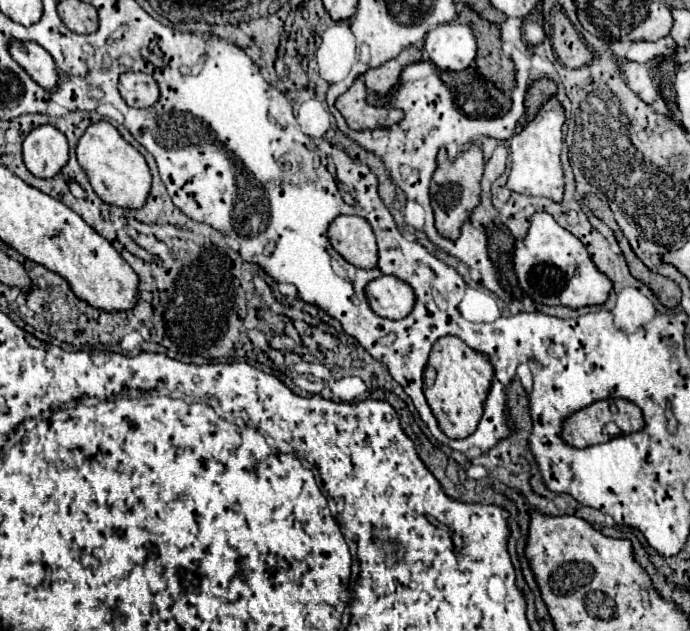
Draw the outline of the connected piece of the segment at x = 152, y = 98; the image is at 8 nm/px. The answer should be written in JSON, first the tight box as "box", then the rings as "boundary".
{"box":[118,72,158,108],"boundary":[[[124,72],[118,84],[120,96],[132,108],[148,108],[158,102],[158,84],[144,72]]]}

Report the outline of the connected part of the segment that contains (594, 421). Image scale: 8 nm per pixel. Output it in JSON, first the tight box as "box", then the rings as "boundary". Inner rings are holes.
{"box":[562,398,644,448],"boundary":[[[608,398],[608,400],[594,402],[578,410],[576,414],[572,414],[564,422],[562,438],[576,448],[600,444],[604,442],[602,430],[610,422],[616,424],[622,434],[638,432],[640,428],[644,428],[642,410],[634,402],[622,398]]]}

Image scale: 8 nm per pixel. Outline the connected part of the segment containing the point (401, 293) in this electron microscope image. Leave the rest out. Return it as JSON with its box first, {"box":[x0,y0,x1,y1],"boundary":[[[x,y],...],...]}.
{"box":[366,276,416,320],"boundary":[[[380,276],[366,286],[370,308],[390,320],[406,318],[416,302],[412,286],[396,276]]]}

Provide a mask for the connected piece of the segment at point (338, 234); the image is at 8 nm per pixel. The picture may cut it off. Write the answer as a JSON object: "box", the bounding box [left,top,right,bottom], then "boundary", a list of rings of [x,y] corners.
{"box":[328,216,378,270],"boundary":[[[338,216],[328,228],[332,248],[350,264],[370,270],[378,264],[378,246],[366,218]]]}

